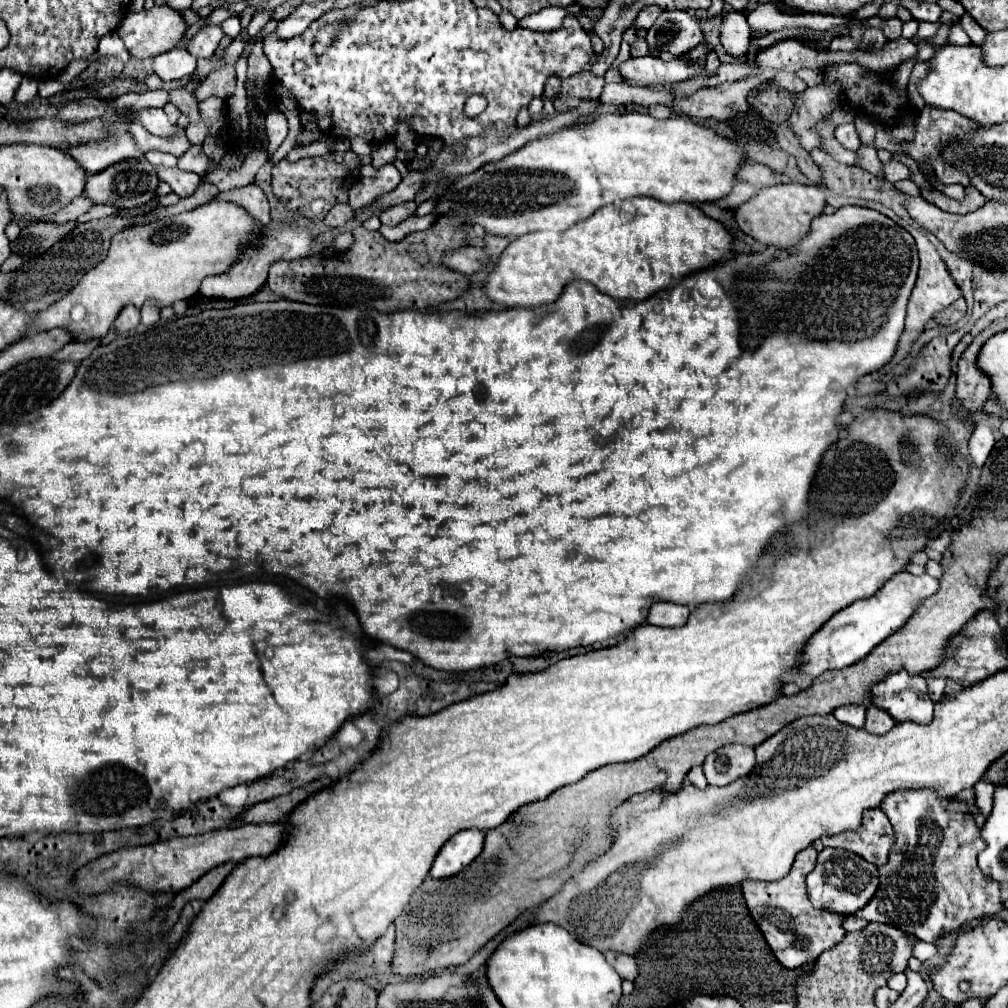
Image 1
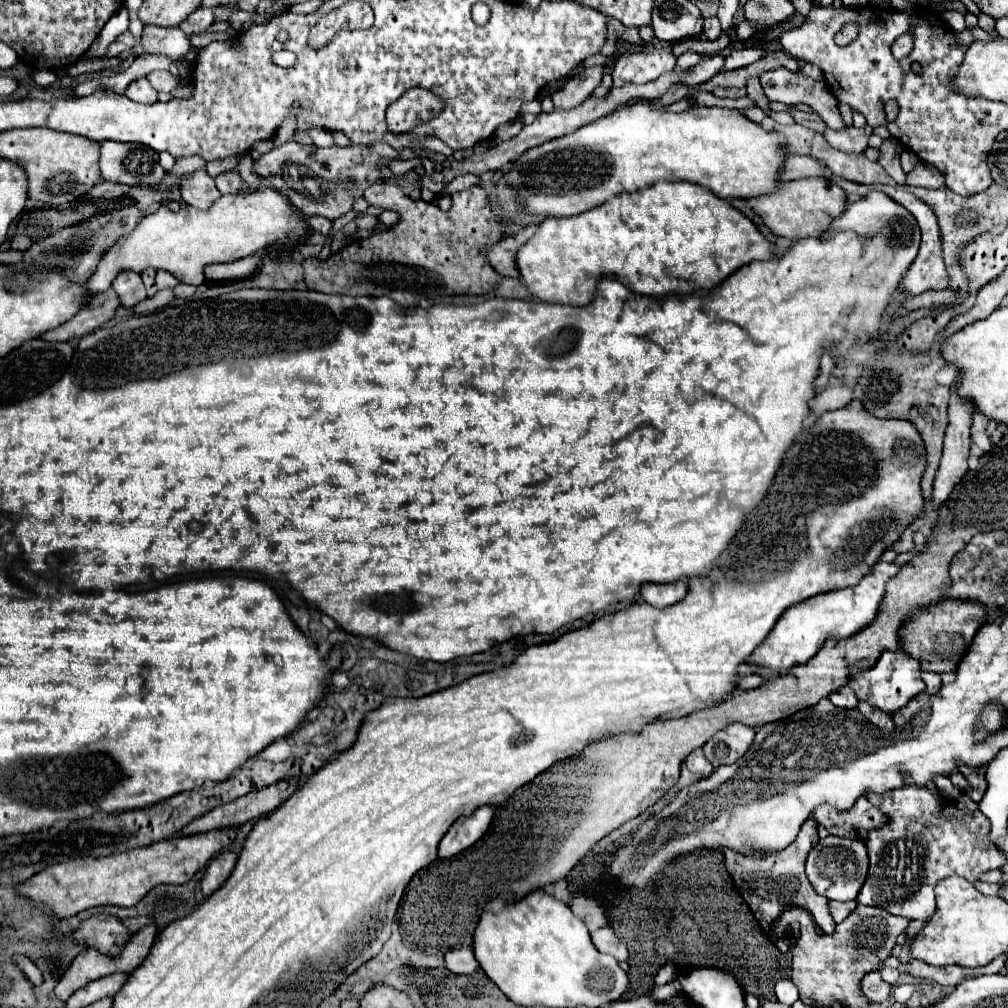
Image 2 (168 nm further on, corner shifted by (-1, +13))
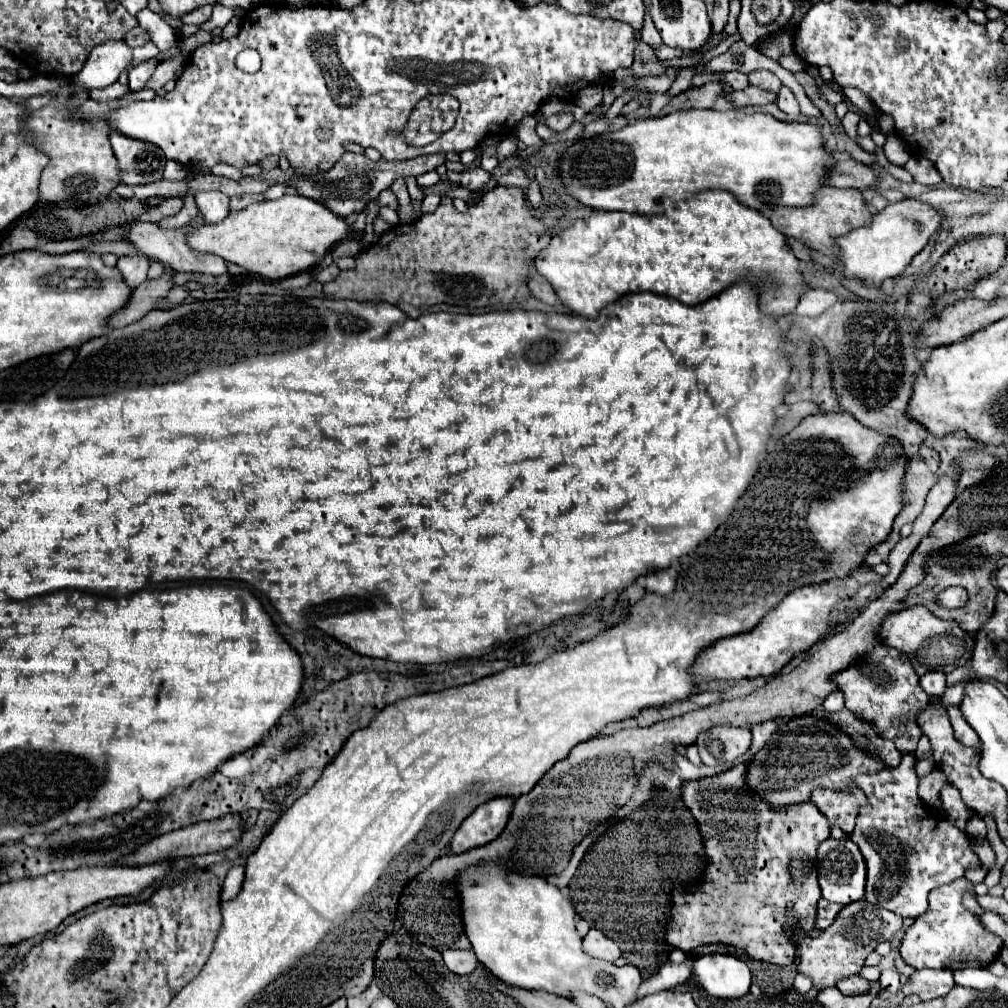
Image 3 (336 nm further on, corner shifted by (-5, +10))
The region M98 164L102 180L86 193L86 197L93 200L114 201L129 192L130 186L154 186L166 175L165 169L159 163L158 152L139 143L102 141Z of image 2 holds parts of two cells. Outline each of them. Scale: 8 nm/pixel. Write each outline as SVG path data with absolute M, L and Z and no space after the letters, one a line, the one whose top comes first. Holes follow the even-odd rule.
M102 141L98 160L102 180L127 186L154 186L166 175L157 151L147 145Z
M100 180L99 183L93 185L86 193L86 197L97 200L116 200L129 192L130 186L120 185L120 183L113 183L112 181Z

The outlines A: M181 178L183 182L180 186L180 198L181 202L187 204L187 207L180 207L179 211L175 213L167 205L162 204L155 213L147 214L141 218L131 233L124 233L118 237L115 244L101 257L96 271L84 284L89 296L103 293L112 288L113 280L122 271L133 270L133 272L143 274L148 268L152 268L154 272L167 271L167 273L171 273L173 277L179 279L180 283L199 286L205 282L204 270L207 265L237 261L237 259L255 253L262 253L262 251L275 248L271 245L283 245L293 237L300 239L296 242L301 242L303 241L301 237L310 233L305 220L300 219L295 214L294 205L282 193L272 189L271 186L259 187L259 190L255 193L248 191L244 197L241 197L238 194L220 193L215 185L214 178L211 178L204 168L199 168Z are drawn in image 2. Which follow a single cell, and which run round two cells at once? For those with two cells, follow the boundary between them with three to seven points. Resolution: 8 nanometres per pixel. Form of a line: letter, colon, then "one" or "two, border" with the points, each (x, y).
A: two, border (222, 194), (207, 209), (187, 204)

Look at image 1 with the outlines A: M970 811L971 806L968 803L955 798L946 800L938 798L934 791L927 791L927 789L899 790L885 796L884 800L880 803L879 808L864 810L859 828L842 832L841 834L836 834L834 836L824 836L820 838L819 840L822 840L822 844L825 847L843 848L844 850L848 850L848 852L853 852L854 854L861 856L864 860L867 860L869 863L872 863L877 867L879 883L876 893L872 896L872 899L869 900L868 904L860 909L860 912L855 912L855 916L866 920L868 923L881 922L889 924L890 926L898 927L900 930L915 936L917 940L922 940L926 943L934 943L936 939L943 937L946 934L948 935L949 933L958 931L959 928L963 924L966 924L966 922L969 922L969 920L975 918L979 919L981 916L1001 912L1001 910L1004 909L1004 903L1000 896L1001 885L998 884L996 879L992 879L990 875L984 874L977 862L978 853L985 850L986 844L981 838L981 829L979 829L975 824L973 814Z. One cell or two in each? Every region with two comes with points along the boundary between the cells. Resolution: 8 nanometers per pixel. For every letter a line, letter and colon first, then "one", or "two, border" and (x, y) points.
A: two, border (880, 807), (891, 825), (894, 841), (889, 849), (886, 861), (877, 867)

